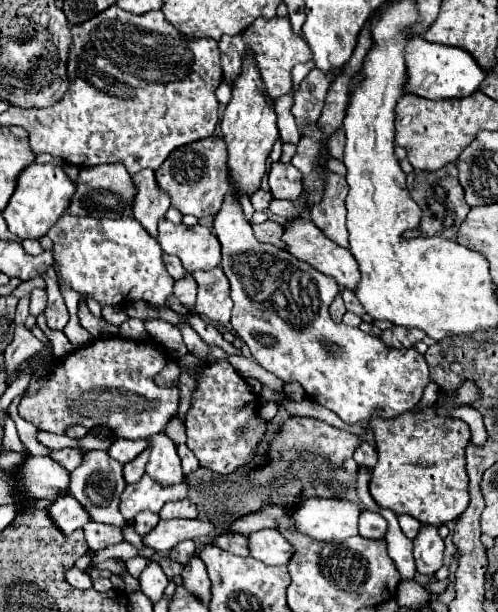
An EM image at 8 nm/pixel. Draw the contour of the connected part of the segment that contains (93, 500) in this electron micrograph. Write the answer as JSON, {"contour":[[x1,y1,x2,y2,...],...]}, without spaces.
{"contour":[[86,451,80,467,72,471,70,495,76,497,86,507,92,521,122,527,126,521,118,511,118,503,120,503,120,493,122,493,124,487,126,487,126,481,122,477,122,463,114,461,108,455,108,451]]}

